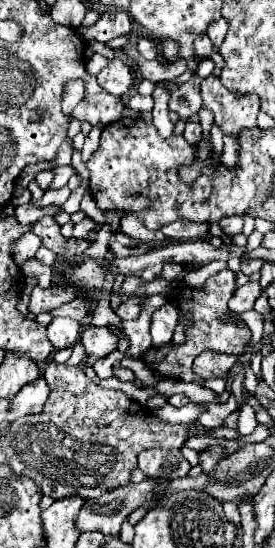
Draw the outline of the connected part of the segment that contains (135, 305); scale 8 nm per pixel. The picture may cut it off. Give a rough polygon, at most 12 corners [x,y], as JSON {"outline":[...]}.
{"outline":[[141,298],[125,300],[117,316],[135,320],[141,312]]}

